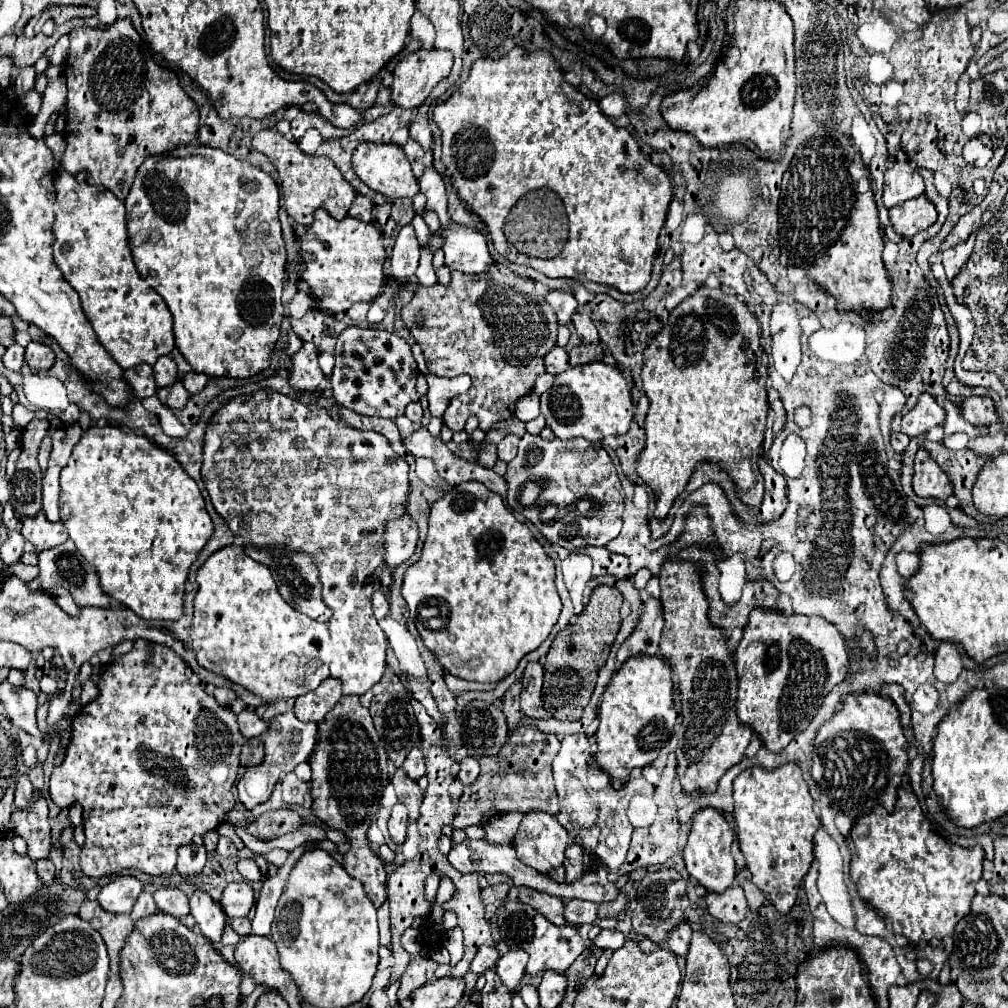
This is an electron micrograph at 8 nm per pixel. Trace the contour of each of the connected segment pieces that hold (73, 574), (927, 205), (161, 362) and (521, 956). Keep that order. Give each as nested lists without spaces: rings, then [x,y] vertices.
[[[67,540],[65,544],[53,548],[53,550],[45,550],[39,554],[39,578],[29,582],[31,590],[51,590],[53,586],[63,586],[71,592],[73,600],[77,606],[95,606],[95,608],[109,608],[109,598],[101,592],[99,586],[99,578],[95,568],[79,554],[79,550],[75,548],[73,540]]]
[[[919,196],[901,202],[899,206],[893,206],[889,210],[889,220],[897,234],[915,236],[917,232],[929,228],[937,220],[937,210],[925,196]]]
[[[165,356],[165,358],[159,358],[153,366],[155,370],[155,382],[157,382],[157,388],[165,388],[165,386],[171,386],[179,374],[177,374],[177,364],[173,362],[171,356]]]
[[[509,950],[507,954],[503,954],[495,966],[495,972],[499,974],[501,982],[509,988],[515,990],[519,980],[525,974],[525,964],[527,964],[527,954],[521,950]]]

